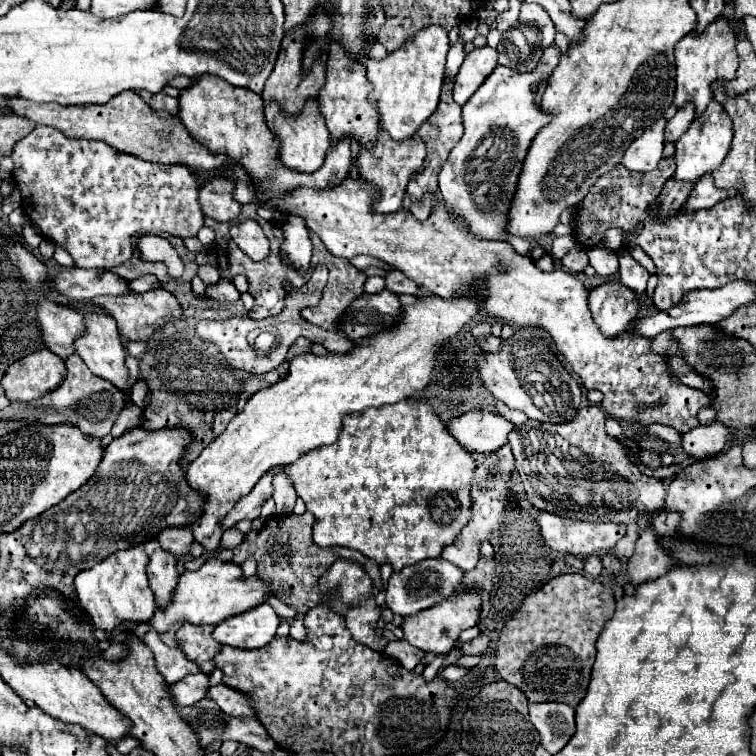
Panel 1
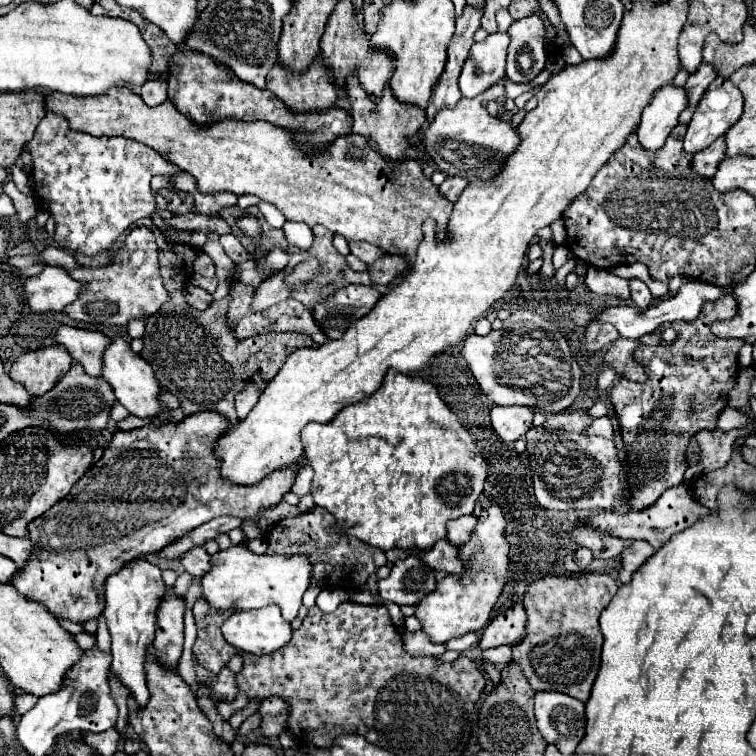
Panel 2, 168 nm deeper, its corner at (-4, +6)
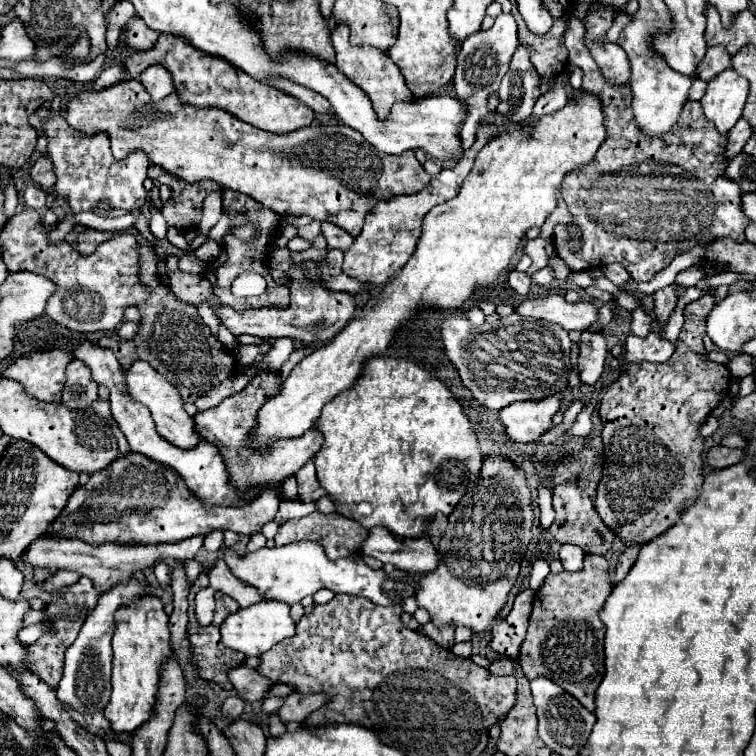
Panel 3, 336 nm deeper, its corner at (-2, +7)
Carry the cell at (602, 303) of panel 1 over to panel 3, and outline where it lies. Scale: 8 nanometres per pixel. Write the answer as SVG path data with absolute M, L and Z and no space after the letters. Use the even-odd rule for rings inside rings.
M585 330L581 332L581 340L579 340L579 378L585 384L595 384L601 374L603 374L603 366L605 366L605 358L607 358L607 342L605 342L605 334L601 330Z

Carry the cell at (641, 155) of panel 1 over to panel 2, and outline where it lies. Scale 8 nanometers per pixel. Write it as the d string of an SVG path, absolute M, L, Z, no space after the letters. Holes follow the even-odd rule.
M673 83L663 85L655 91L655 97L643 109L639 123L639 141L649 151L659 151L665 145L667 135L679 123L681 111L687 107L685 87L675 87Z

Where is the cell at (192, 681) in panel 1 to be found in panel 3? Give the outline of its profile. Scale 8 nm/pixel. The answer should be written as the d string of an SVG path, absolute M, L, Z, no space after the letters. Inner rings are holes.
M247 666L231 668L227 676L229 676L237 696L243 698L245 702L261 700L263 694L267 692L267 688L271 686L269 680L265 680L263 676L257 676L257 672L253 668L247 668Z

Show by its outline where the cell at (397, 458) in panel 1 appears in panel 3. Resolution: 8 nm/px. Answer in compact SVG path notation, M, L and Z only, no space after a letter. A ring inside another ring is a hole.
M375 356L375 358L367 360L365 370L363 370L361 378L357 380L357 384L351 390L337 394L329 404L325 404L325 408L321 412L321 418L315 422L315 428L323 434L325 442L323 442L321 450L315 454L313 462L315 462L315 468L317 468L317 478L321 482L321 486L325 488L327 496L333 500L335 510L341 516L357 520L367 530L373 530L373 528L381 526L381 528L387 528L391 534L397 534L401 538L419 538L423 532L427 532L433 526L433 518L439 512L449 516L455 510L455 506L459 504L459 500L465 494L467 486L477 480L477 474L481 472L481 464L483 464L481 450L479 450L479 440L477 440L475 432L471 430L471 424L469 424L461 404L453 398L453 394L437 378L431 378L423 368L415 366L413 362L409 362L405 358Z

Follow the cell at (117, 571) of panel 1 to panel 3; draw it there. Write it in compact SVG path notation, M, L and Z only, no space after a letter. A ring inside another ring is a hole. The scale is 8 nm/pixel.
M139 596L133 602L119 606L115 612L115 632L113 632L113 692L111 700L105 706L103 714L109 718L111 728L115 732L133 734L145 716L149 716L149 708L153 708L153 694L157 690L157 670L161 660L171 656L169 644L169 628L167 614L163 610L161 598L155 596Z

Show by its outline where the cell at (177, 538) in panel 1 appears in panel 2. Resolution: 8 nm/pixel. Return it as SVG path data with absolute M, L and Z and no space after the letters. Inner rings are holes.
M195 547L181 557L181 563L187 573L201 579L203 573L207 573L207 569L211 567L211 555L203 547Z

